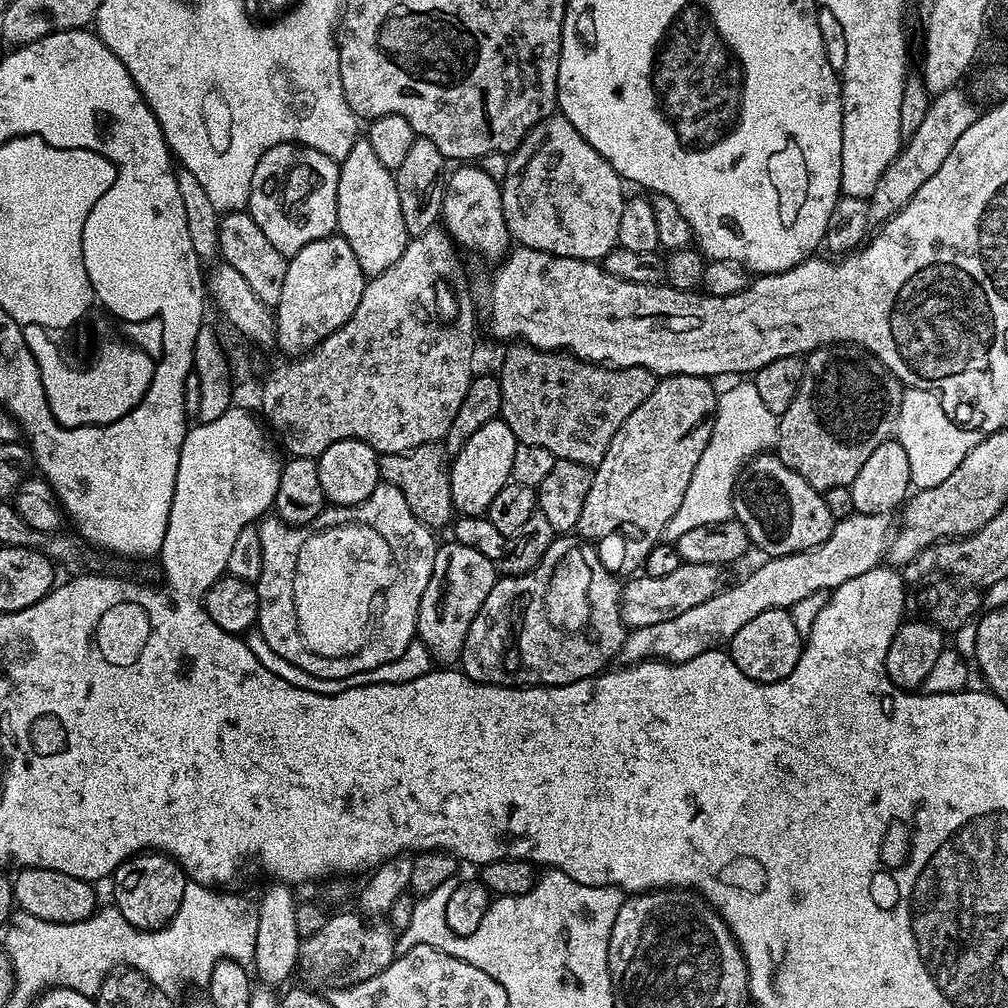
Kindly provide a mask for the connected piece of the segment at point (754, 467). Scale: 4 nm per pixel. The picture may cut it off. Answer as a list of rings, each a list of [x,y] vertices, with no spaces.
[[[761,454],[752,457],[736,476],[736,484],[732,487],[732,515],[746,530],[749,541],[756,544],[765,553],[765,557],[789,556],[802,550],[810,550],[826,538],[830,538],[834,523],[830,510],[826,510],[826,502],[821,489],[810,486],[806,478],[802,478],[790,466],[786,466],[775,454]]]

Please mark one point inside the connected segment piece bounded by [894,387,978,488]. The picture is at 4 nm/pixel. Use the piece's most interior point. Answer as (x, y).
(934, 443)

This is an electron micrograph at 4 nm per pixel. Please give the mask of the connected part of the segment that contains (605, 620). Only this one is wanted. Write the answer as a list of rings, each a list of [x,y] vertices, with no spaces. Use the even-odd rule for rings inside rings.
[[[560,534],[553,540],[552,545],[546,550],[546,554],[536,563],[529,572],[522,573],[521,576],[505,575],[497,579],[496,585],[486,594],[486,602],[482,602],[482,610],[470,622],[470,630],[466,634],[464,648],[460,651],[459,663],[462,665],[462,671],[465,672],[471,680],[476,680],[479,684],[507,684],[509,686],[562,686],[582,678],[599,676],[601,672],[609,667],[608,664],[613,659],[617,659],[621,646],[624,645],[626,635],[626,625],[622,614],[620,613],[620,597],[622,595],[621,581],[616,581],[608,573],[606,565],[600,561],[600,556],[596,553],[597,545],[589,542],[576,534]]]

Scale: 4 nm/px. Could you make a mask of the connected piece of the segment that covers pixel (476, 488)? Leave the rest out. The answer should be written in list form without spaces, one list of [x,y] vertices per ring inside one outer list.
[[[499,418],[486,422],[462,446],[462,450],[455,453],[450,464],[448,477],[450,478],[450,494],[453,509],[460,516],[483,516],[487,513],[491,500],[498,495],[498,490],[512,480],[514,466],[514,450],[517,446],[514,430],[506,426],[506,422]]]

